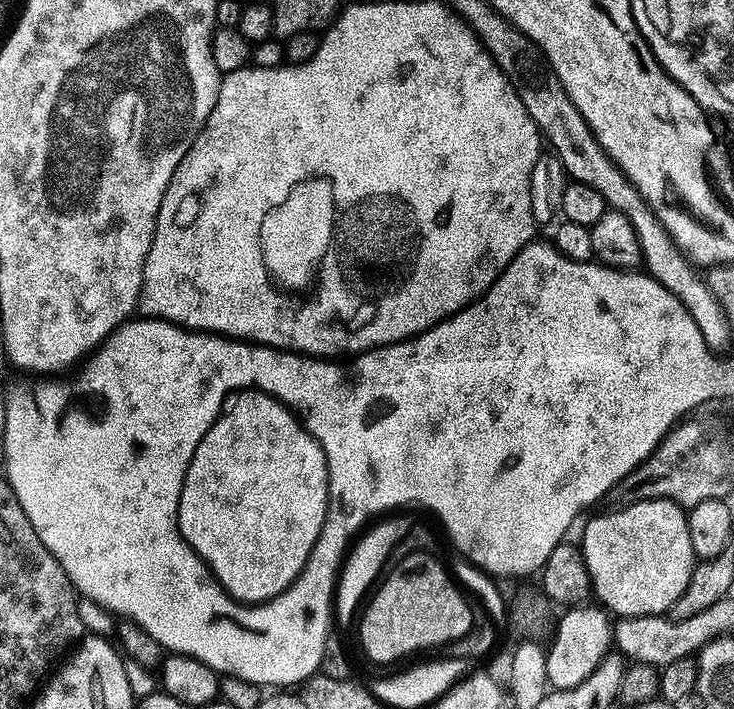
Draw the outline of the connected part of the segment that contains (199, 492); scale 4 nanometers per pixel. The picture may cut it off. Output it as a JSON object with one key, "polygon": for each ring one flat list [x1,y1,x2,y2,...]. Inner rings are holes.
{"polygon":[[246,388,228,393,220,417,210,426,210,430,206,430,202,442,198,442,198,448,194,450,194,458,190,458,187,466,188,469,182,482,182,494,178,502,178,526,184,541,208,563,209,570,216,575,216,581,228,591,228,595,239,600,241,604,262,604,265,600,272,600,278,594,286,591,306,566,306,558,310,558,310,550,314,550,314,542,318,542,318,534,322,534,322,526,326,522,328,463,320,441,315,440,304,429,304,425,282,402,278,402,265,392]]}

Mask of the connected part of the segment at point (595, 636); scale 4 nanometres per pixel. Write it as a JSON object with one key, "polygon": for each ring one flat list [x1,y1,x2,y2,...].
{"polygon":[[590,604,570,608,557,621,556,631,545,653,547,680,555,691,573,689,584,682,611,649,611,619,603,609,596,608,590,607]]}

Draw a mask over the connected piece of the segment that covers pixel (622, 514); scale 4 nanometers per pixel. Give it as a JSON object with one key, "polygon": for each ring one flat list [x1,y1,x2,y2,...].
{"polygon":[[643,500,637,504,617,507,617,512,604,512,596,516,584,528,582,551,584,564,592,582,595,599,601,600,609,613,617,617,656,615,663,616,686,590,692,569,698,561,694,546,690,546,690,530,685,509,672,500]]}

